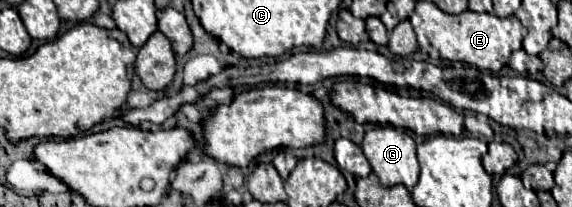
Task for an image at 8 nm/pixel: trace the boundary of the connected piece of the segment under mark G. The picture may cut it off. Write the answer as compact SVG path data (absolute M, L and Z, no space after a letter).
M395 127L371 129L365 133L361 149L383 187L405 185L409 191L415 187L415 183L419 179L420 165L417 163L417 155L415 155L415 141L405 131L399 131Z

